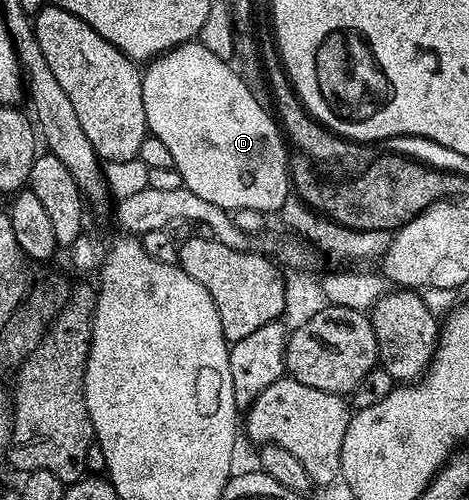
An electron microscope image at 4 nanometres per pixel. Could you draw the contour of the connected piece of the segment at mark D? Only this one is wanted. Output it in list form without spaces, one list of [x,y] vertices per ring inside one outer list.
[[[191,41],[171,49],[168,53],[152,58],[147,62],[142,73],[142,107],[146,107],[146,123],[151,136],[162,139],[166,143],[170,155],[174,155],[174,167],[182,175],[184,188],[194,191],[201,199],[214,203],[214,207],[235,211],[237,209],[249,208],[250,211],[258,211],[265,215],[275,214],[284,205],[284,201],[290,195],[290,153],[286,147],[286,138],[278,124],[277,118],[271,112],[264,110],[264,105],[252,94],[252,89],[231,69],[227,60],[217,57],[199,41]]]

